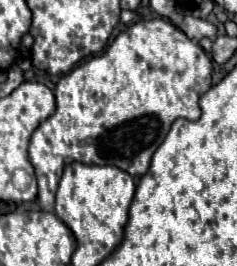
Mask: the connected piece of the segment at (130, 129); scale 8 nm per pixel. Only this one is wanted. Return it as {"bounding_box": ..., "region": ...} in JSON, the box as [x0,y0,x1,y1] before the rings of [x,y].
{"bounding_box":[28,19,212,211],"region":[[[166,19],[138,21],[122,31],[102,55],[96,55],[70,73],[62,75],[56,85],[56,113],[50,115],[32,133],[28,157],[36,169],[38,179],[38,201],[42,211],[54,211],[54,197],[58,181],[68,163],[94,163],[94,165],[116,165],[118,169],[140,177],[148,171],[150,159],[158,145],[162,145],[170,125],[176,119],[198,121],[200,107],[198,99],[212,85],[212,63],[202,51],[202,47],[190,41],[180,29],[176,29]]]}

